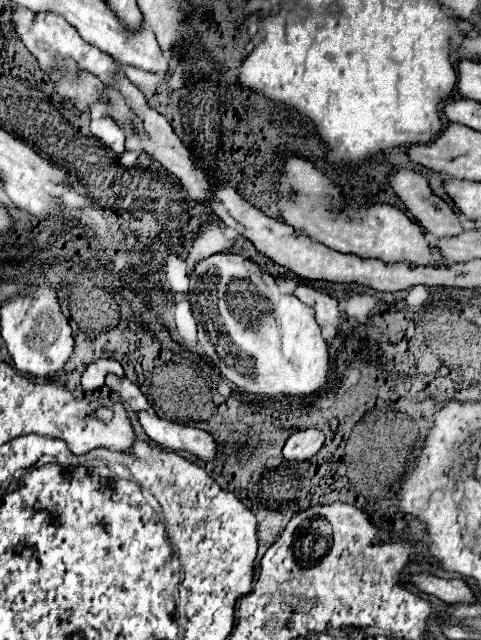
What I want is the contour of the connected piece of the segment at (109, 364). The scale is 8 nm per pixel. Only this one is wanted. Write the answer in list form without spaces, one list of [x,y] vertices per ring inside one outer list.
[[[103,358],[103,360],[91,362],[91,364],[85,368],[83,376],[81,376],[81,386],[83,386],[83,390],[89,392],[89,394],[101,390],[103,384],[105,384],[105,376],[107,376],[107,374],[115,374],[115,376],[123,378],[123,376],[125,376],[125,370],[123,370],[123,366],[121,366],[119,362],[115,362],[115,360],[105,360],[105,358]]]

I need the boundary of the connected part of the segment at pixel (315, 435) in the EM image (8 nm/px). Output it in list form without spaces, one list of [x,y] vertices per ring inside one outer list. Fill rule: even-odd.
[[[309,428],[309,430],[303,430],[303,432],[295,432],[285,442],[283,456],[289,462],[311,460],[321,450],[323,442],[325,442],[325,436],[319,430],[315,430],[315,428]]]

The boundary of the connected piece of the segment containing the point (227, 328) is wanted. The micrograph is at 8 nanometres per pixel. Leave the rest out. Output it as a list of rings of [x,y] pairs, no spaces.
[[[213,254],[201,260],[191,276],[189,302],[205,354],[239,390],[267,398],[295,398],[317,394],[331,380],[329,344],[321,336],[313,308],[305,306],[297,296],[283,294],[275,278],[261,270],[259,264],[239,254]]]

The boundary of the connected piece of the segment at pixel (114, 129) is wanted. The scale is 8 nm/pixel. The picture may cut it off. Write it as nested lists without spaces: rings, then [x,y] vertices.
[[[111,116],[95,118],[91,122],[91,132],[113,152],[117,152],[117,154],[125,152],[125,132],[123,132],[123,128],[119,128],[119,124]]]

